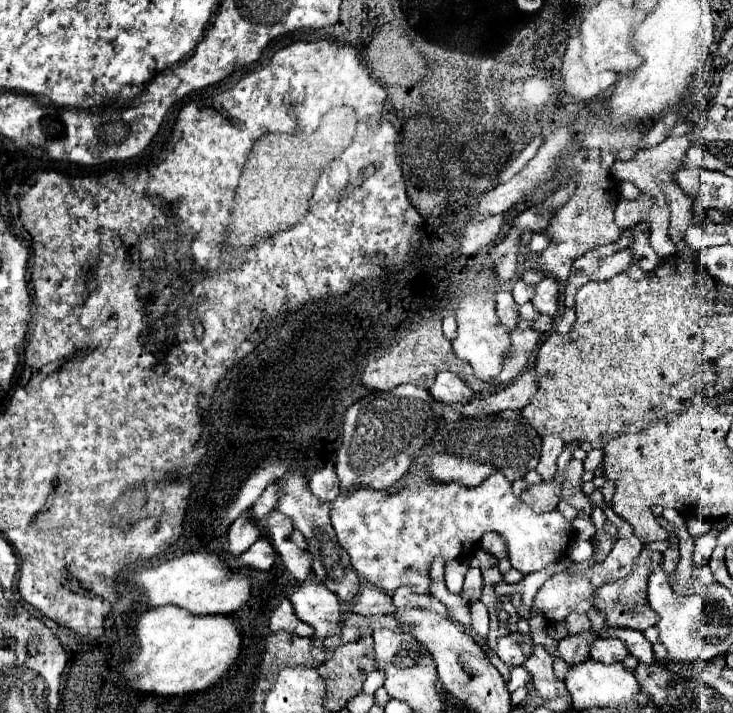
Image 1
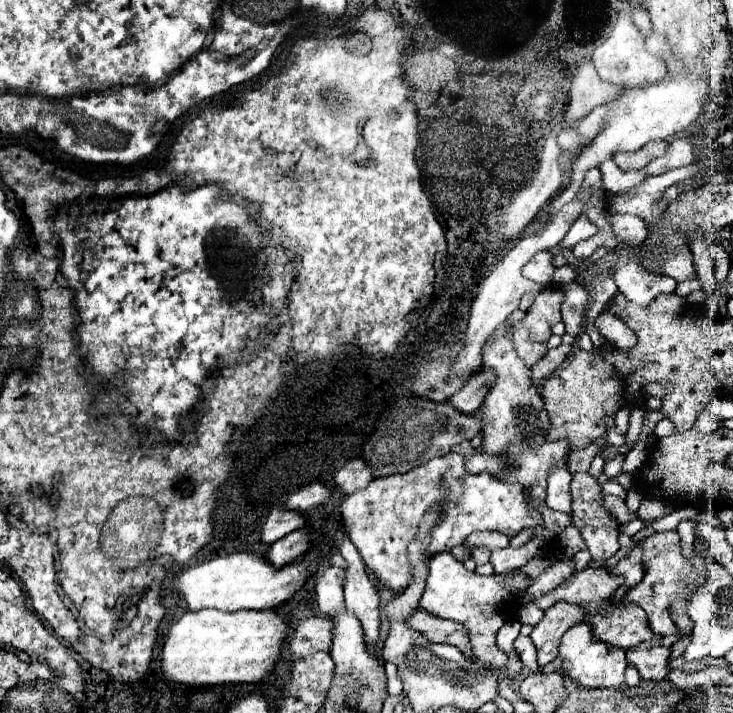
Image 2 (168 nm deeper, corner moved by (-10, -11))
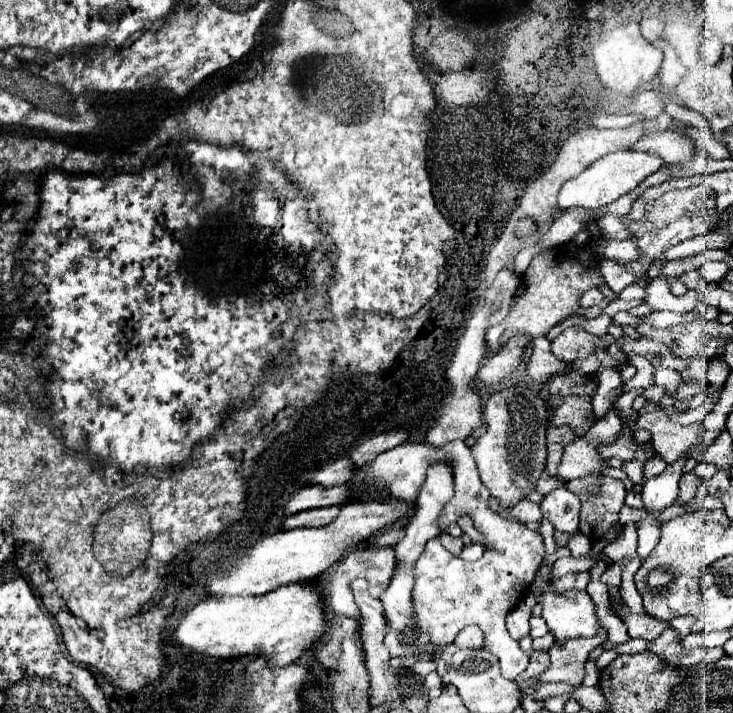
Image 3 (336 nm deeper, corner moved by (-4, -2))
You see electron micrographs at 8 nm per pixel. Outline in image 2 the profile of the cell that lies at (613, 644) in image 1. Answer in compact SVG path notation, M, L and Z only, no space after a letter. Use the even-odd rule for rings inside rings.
M652 647L652 649L630 649L626 653L630 665L636 665L642 679L666 679L670 665L670 647Z

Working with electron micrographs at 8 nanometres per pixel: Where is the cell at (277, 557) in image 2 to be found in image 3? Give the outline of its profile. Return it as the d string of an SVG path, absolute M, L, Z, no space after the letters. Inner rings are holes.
M328 506L328 508L314 508L314 510L306 510L302 514L294 514L290 518L286 518L282 522L284 530L292 530L292 528L320 528L326 526L334 514L338 514L338 506Z

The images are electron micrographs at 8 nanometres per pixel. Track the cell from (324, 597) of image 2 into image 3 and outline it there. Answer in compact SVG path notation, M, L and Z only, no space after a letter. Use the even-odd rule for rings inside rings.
M356 548L354 552L350 552L342 562L336 564L334 570L324 574L324 596L326 596L326 606L336 612L336 614L344 614L344 616L352 616L358 618L358 606L354 604L354 598L350 594L350 582L354 578L366 578L366 576L382 576L382 590L388 586L392 574L394 574L394 550L392 548Z

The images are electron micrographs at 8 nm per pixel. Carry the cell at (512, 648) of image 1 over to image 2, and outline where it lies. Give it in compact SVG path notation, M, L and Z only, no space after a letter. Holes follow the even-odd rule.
M556 603L546 609L544 619L534 627L532 641L538 649L538 665L544 667L558 655L560 637L578 621L584 619L584 607L574 603Z

